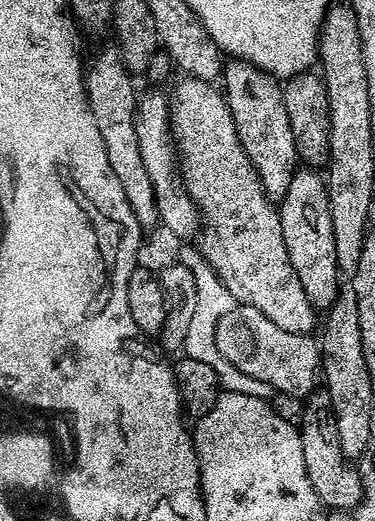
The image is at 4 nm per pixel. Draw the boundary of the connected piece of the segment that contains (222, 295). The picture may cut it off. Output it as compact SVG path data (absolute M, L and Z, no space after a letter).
M193 254L192 257L187 257L186 263L194 274L194 315L190 318L190 326L186 330L183 355L194 358L198 362L206 362L206 366L213 368L214 374L218 374L223 391L250 394L257 396L260 400L268 400L273 395L269 384L258 382L258 378L250 378L250 374L242 374L242 370L238 370L238 366L226 362L226 358L222 358L222 354L218 354L218 342L216 341L218 322L226 314L230 314L232 308L237 307L236 300L230 294L230 290L226 290L226 286L218 278L218 274L214 274L214 270L199 255Z

